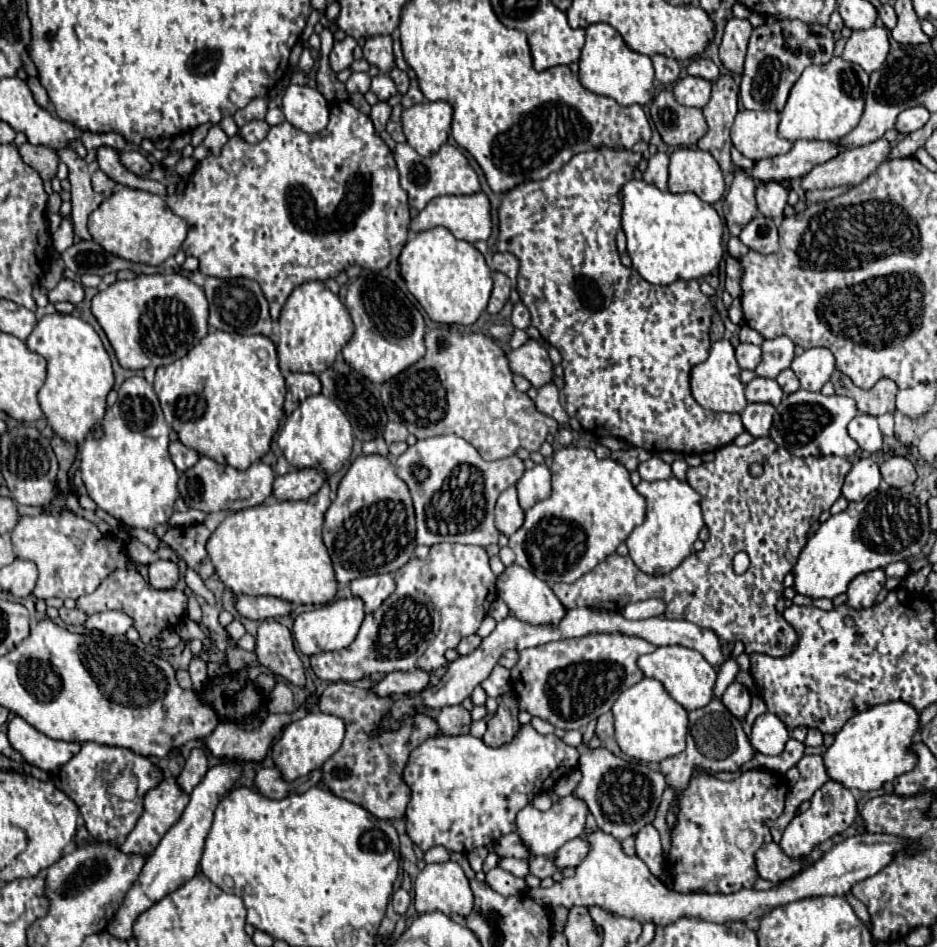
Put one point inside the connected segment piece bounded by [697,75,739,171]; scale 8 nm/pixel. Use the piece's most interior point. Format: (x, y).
(720, 111)

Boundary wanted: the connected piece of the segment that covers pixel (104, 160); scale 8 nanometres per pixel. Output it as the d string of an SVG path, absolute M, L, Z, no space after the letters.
M99 147L97 149L97 163L99 163L99 169L107 177L111 177L113 181L117 181L117 183L123 183L123 185L133 187L133 189L143 189L143 191L149 191L149 193L157 193L159 197L167 195L167 189L165 189L163 183L151 181L151 179L143 179L143 177L137 177L135 173L127 171L121 165L119 153L113 151L113 147Z

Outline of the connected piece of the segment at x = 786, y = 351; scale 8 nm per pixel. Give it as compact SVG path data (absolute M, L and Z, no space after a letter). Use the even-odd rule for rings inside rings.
M777 337L777 339L765 341L761 349L763 349L763 361L755 369L759 377L775 379L781 371L789 369L795 359L795 345L789 337Z

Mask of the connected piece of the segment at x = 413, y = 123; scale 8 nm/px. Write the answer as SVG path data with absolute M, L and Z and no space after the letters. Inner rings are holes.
M425 101L403 111L403 133L419 155L433 155L447 141L453 107L447 101Z

